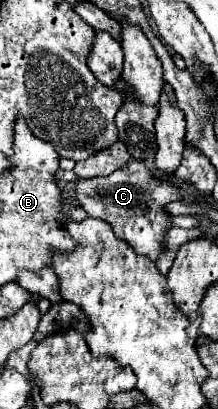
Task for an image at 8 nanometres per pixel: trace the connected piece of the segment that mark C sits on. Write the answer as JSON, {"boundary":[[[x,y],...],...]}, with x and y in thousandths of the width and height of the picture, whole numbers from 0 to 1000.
{"boundary":[[[601,389],[564,413],[537,413],[491,433],[362,438],[344,447],[344,487],[408,531],[491,540],[518,555],[518,570],[592,594],[638,623],[720,638],[748,614],[748,575],[784,555],[784,526],[757,516],[757,501],[839,491],[839,477],[794,447],[702,428],[656,389]]]}

